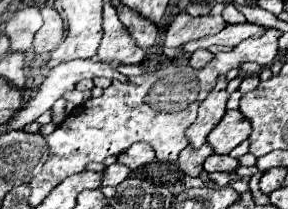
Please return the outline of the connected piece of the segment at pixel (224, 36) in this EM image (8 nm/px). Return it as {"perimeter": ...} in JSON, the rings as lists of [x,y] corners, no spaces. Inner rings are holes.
{"perimeter":[[[243,23],[243,25],[227,25],[223,31],[219,31],[217,35],[211,35],[211,37],[203,37],[199,41],[189,41],[181,47],[183,53],[191,55],[195,53],[195,49],[201,49],[201,47],[211,47],[211,45],[227,45],[227,47],[235,47],[239,45],[241,41],[257,35],[257,33],[263,33],[267,31],[265,27],[259,27],[259,25],[253,25],[253,23]]]}

